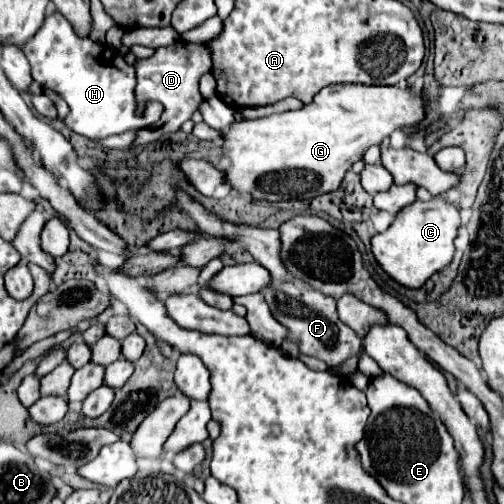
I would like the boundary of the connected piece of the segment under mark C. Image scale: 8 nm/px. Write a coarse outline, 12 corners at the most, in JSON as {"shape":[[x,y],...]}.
{"shape":[[413,202],[371,238],[377,264],[423,288],[453,258],[459,210]]}

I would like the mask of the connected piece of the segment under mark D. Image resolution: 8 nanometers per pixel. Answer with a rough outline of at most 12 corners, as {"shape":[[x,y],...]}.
{"shape":[[181,40],[135,62],[137,114],[149,100],[165,112],[131,148],[177,132],[191,118],[205,44]]}

